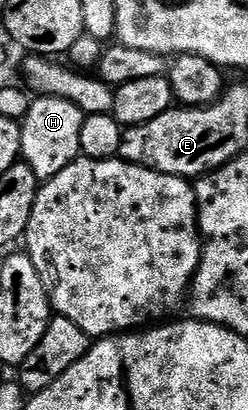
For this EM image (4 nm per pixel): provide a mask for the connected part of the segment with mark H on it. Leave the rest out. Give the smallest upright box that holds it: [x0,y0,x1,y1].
[20,96,86,182]

